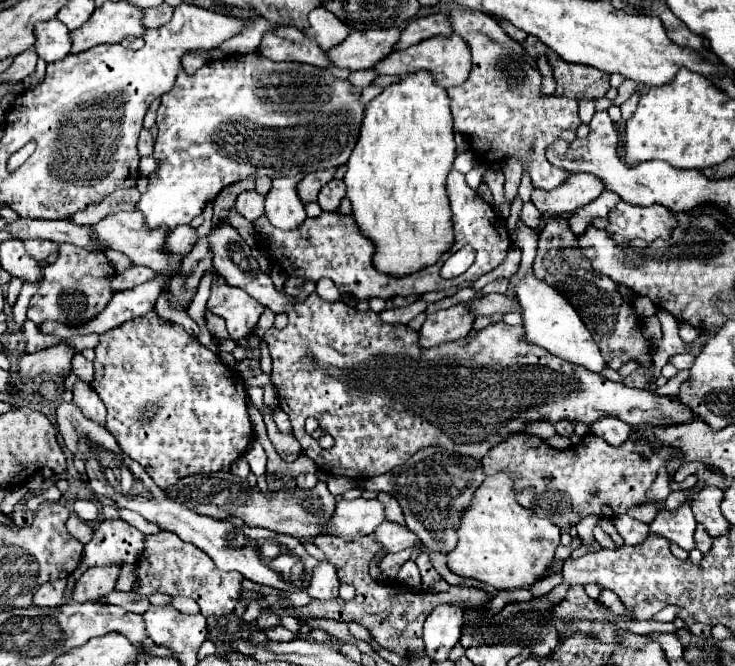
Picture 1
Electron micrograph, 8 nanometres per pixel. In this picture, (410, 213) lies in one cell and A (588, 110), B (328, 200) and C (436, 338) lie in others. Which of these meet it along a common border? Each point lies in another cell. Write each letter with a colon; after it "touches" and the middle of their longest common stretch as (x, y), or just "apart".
A: apart
B: touches (345, 187)
C: apart

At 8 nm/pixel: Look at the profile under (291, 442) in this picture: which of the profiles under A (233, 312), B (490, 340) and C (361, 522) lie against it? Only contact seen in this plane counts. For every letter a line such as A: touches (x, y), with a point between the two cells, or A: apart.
A: apart
B: touches (298, 441)
C: apart

